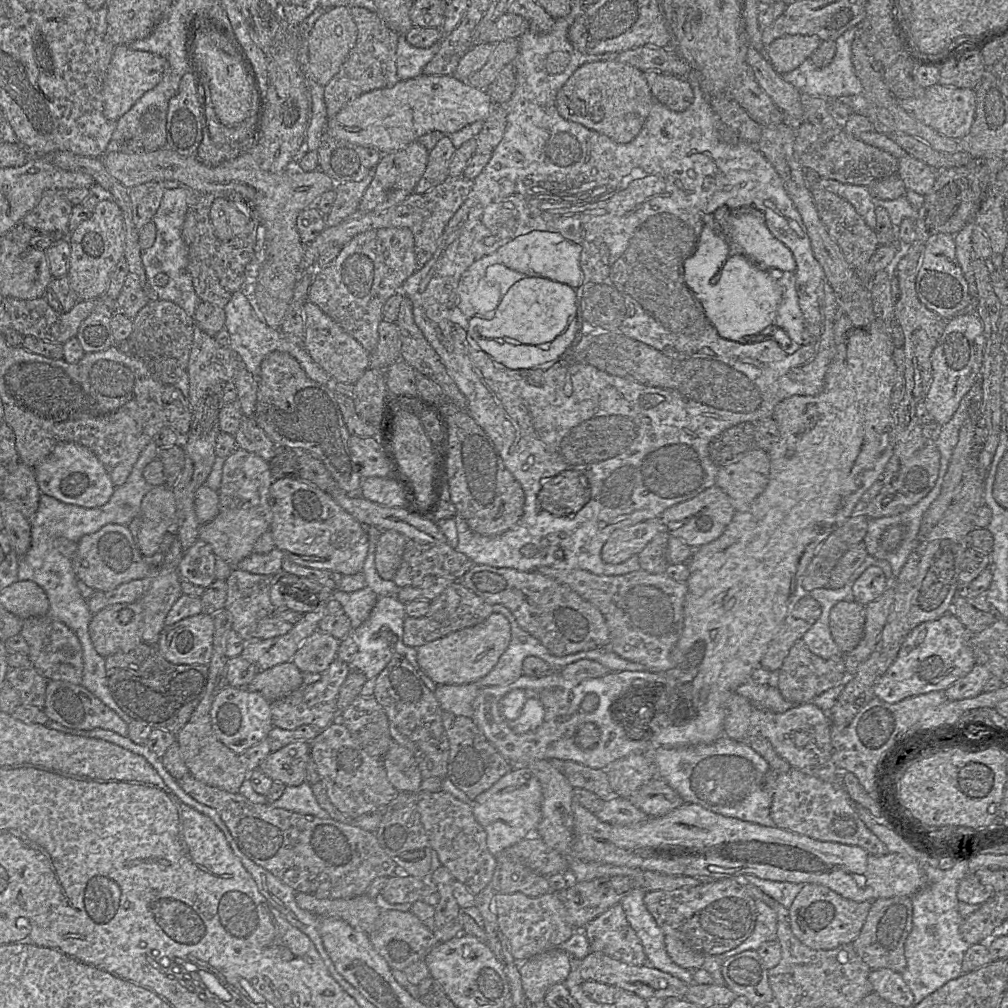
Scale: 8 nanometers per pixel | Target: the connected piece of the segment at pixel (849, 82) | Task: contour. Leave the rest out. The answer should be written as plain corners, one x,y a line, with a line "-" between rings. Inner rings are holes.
858,26
852,27
836,39
836,53
829,65
818,67
811,58
808,58
799,67
781,76
801,93
816,98
833,99
862,94
863,87
855,74
851,60
851,44
857,35
857,31

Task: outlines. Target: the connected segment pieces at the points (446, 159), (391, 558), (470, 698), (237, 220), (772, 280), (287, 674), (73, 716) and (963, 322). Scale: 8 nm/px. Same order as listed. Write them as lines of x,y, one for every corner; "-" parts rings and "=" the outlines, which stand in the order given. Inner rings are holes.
448,136
438,141
429,152
425,172
414,189
415,193
426,193
449,177
449,166
455,151
456,148
=
395,530
381,532
375,552
375,566
383,579
392,580
394,578
408,540
405,535
=
476,683
438,685
434,695
444,712
472,718
479,688
=
217,197
210,210
210,220
215,235
220,241
227,242
245,232
248,218
235,203
226,197
=
712,215
705,216
696,250
684,263
685,282
702,304
706,317
718,334
740,343
743,337
757,334
774,324
782,288
773,273
762,272
733,254
721,226
712,219
=
287,661
256,674
245,687
262,694
269,702
281,699
303,684
303,677
295,663
=
49,680
43,710
49,720
69,728
80,730
102,728
112,730
122,736
128,736
128,724
81,684
=
960,314
946,322
931,354
932,379
923,399
927,411
939,426
950,421
962,398
979,383
984,346
983,324
976,314

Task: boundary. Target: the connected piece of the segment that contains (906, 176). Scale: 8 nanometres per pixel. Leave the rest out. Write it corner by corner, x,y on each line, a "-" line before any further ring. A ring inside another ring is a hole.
905,155
898,160
898,172
907,191
926,197
933,189
938,172
924,162

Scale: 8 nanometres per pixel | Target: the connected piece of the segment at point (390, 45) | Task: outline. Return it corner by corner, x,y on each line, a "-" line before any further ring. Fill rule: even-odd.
361,7
349,9
357,26
357,40
338,73
324,86
324,102
328,119
358,96
375,89
391,88
399,81
396,68
399,35
391,30
377,13

